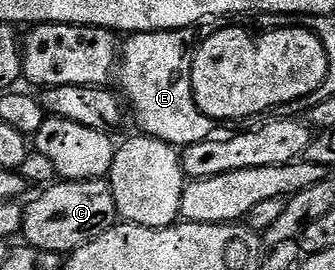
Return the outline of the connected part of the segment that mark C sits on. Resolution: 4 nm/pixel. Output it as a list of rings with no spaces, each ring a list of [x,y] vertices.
[[[106,179],[101,180],[64,180],[56,182],[40,191],[39,197],[23,210],[22,239],[26,243],[41,250],[70,254],[81,246],[93,242],[101,234],[108,232],[115,225],[118,217],[117,206],[114,204],[113,190]]]

